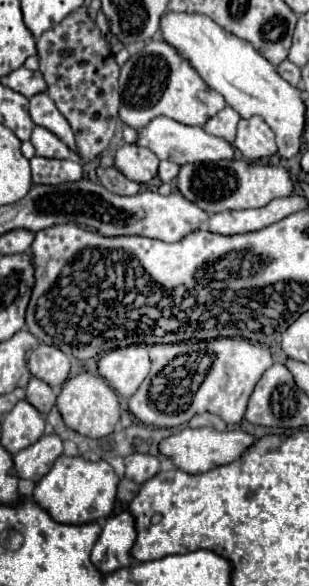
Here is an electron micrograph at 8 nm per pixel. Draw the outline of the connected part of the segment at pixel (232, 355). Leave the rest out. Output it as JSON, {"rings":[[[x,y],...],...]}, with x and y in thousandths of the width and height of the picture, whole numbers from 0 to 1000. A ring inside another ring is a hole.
{"rings":[[[712,575],[712,578],[634,582],[634,585],[615,582],[615,585],[557,585],[557,589],[492,589],[485,613],[492,613],[492,633],[414,684],[414,698],[427,708],[440,708],[440,715],[453,715],[472,725],[557,729],[557,732],[602,725],[628,708],[660,701],[718,712],[731,722],[751,725],[777,722],[790,715],[790,701],[828,654],[841,650],[848,637],[887,619],[867,592],[848,592],[835,585],[777,575]]]}

